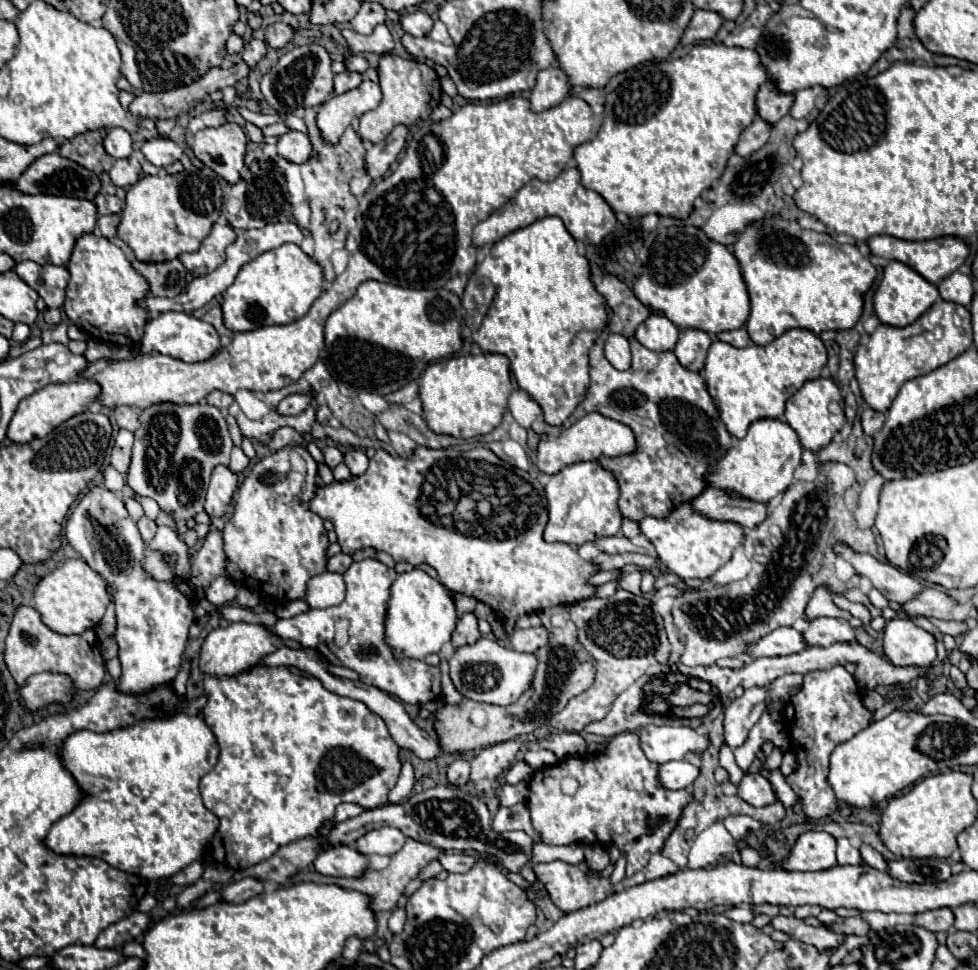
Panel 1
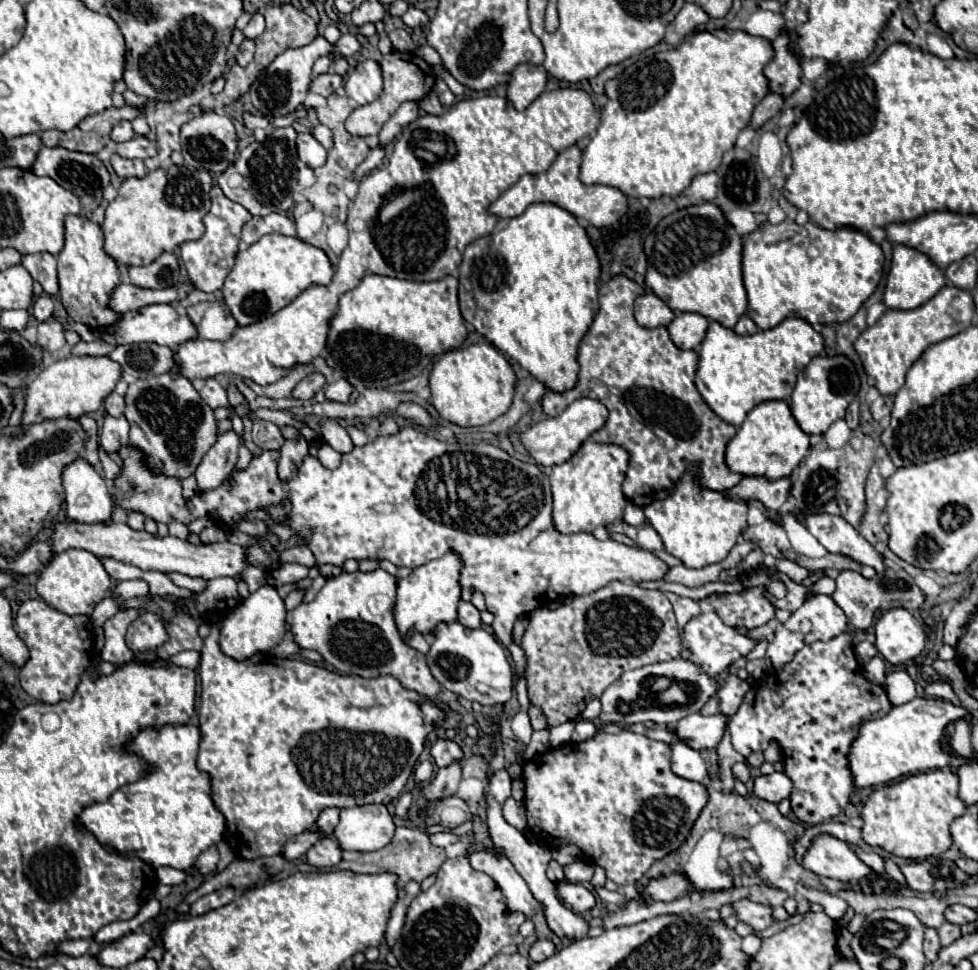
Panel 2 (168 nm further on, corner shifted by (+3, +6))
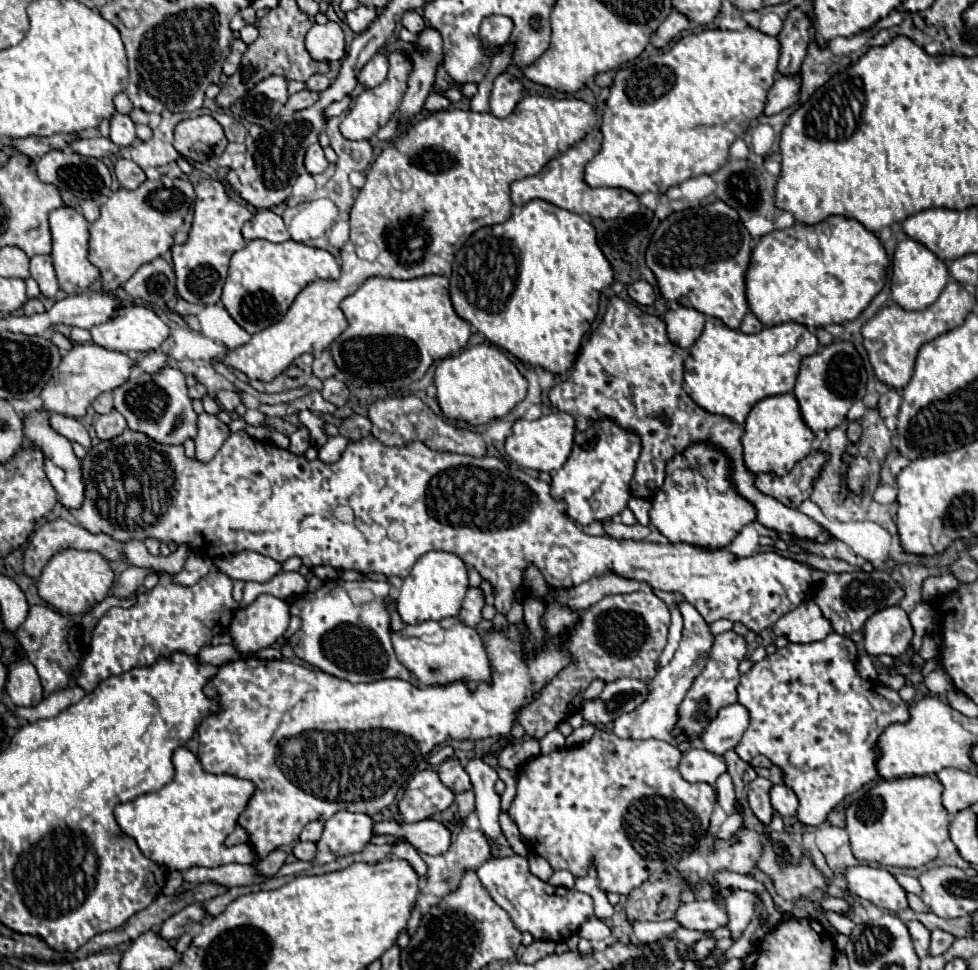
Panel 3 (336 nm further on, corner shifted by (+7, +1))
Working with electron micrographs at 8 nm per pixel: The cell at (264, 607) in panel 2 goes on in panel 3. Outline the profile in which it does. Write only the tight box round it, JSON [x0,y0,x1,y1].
[231,594,289,654]

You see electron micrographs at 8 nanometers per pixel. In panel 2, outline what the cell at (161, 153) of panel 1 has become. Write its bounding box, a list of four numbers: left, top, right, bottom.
[115,135,157,159]

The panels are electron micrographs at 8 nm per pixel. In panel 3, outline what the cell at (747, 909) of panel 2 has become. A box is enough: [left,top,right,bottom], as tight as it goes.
[673,900,727,932]

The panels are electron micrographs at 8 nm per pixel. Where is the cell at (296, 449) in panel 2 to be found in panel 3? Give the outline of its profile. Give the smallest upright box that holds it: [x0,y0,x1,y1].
[289,426,311,454]

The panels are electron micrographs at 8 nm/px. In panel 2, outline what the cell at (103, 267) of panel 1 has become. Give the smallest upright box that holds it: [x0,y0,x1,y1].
[57,215,121,331]

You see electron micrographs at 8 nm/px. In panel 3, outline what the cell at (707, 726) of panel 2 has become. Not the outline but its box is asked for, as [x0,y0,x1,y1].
[701,702,749,754]

